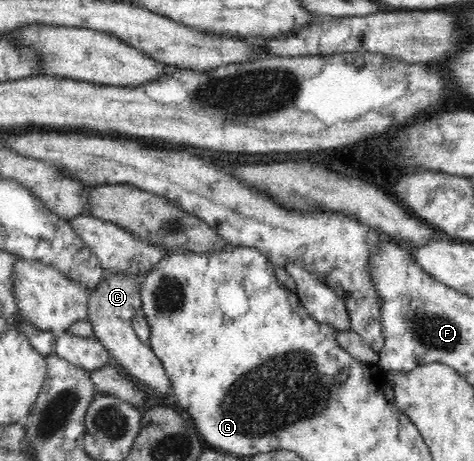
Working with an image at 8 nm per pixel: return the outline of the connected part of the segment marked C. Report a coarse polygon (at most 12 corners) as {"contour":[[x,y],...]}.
{"contour":[[105,270],[85,318],[117,363],[158,398],[171,388],[132,325],[143,309],[135,270]]}

